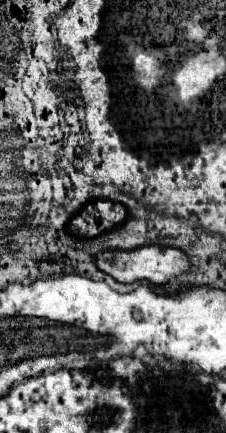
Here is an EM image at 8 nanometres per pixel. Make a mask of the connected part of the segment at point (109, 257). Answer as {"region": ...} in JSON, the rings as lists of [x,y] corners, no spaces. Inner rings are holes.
{"region":[[[145,244],[133,250],[103,250],[95,256],[97,268],[101,268],[105,274],[113,276],[117,282],[123,284],[133,284],[137,280],[149,280],[153,284],[165,284],[167,280],[187,272],[191,268],[189,258],[177,250],[177,248],[167,248],[167,246],[157,246],[157,244]]]}

